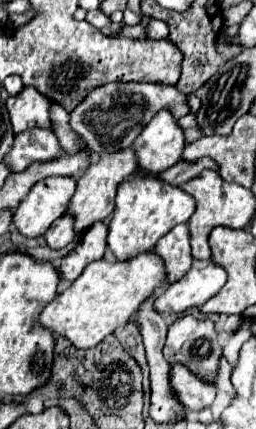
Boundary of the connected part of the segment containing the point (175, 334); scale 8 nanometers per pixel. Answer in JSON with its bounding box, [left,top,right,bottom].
[163,316,221,384]

